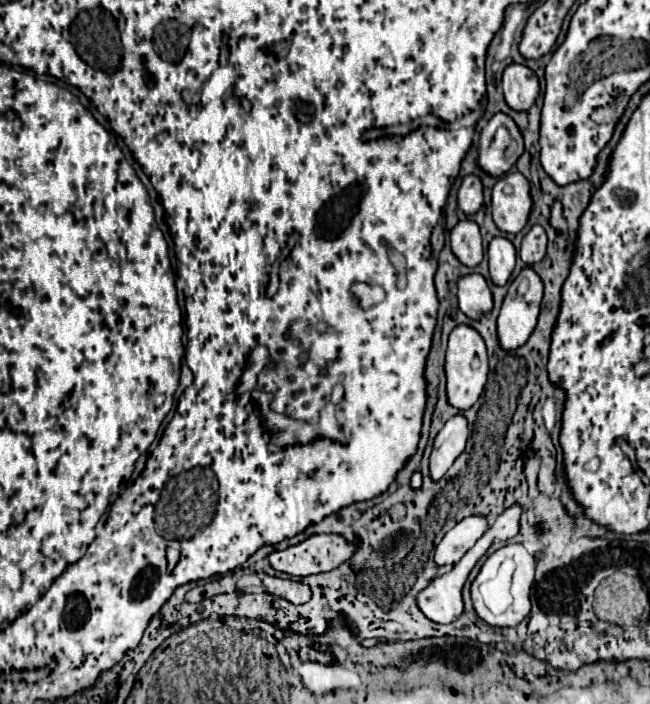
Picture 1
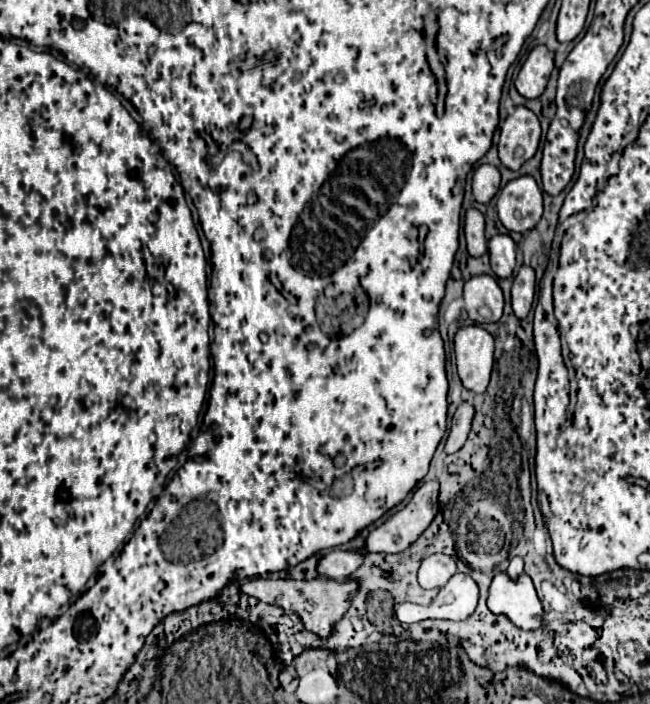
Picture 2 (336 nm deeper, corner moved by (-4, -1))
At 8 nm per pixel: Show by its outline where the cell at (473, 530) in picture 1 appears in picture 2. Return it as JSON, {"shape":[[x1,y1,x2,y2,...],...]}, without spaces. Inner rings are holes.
{"shape":[[433,554,421,562,419,568,419,584,421,588,441,588,449,582,449,578,457,572,457,566,451,556]]}

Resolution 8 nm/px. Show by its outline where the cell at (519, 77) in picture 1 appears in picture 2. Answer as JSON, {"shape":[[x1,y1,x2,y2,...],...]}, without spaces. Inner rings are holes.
{"shape":[[535,46,519,70,515,88,525,98,539,98,547,86,551,70,553,70,551,52,545,46]]}

